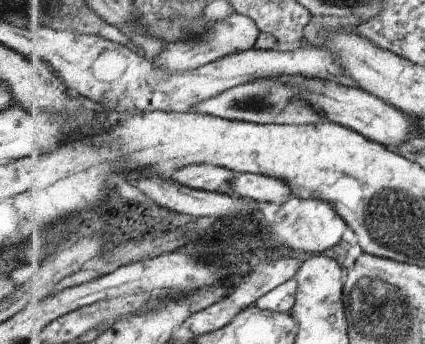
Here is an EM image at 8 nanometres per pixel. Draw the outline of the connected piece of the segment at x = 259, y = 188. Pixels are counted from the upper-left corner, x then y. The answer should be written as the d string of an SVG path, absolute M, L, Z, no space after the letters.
M237 173L231 184L235 196L248 198L253 202L285 204L293 195L289 182L257 173Z

